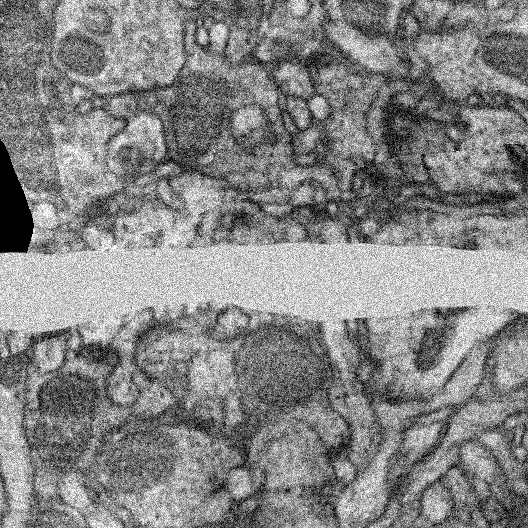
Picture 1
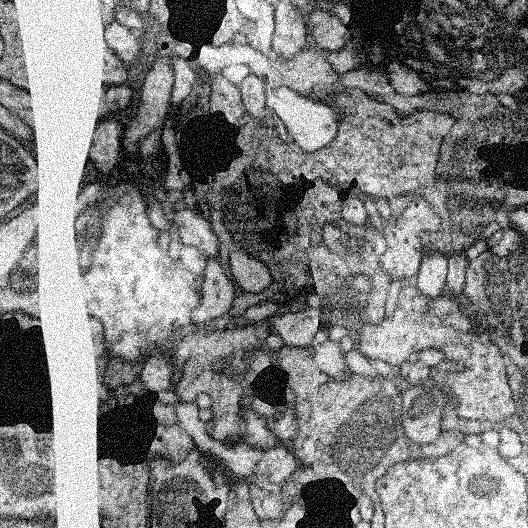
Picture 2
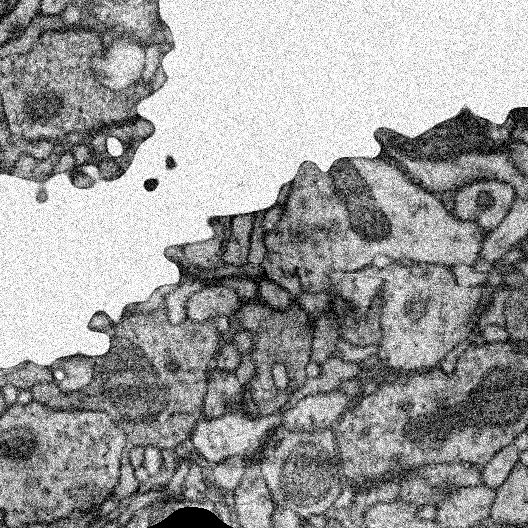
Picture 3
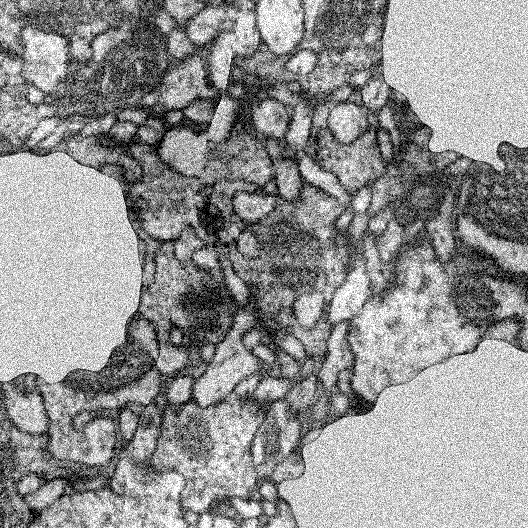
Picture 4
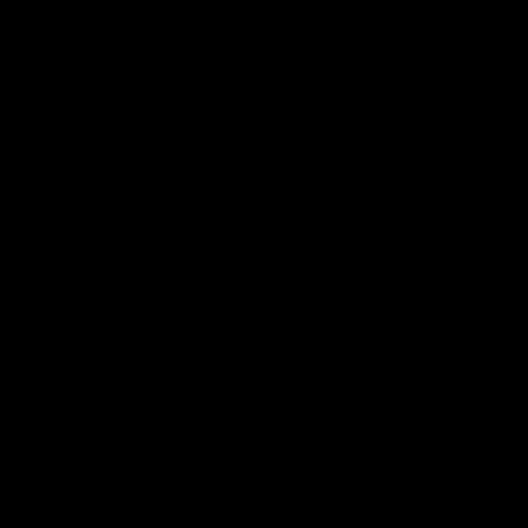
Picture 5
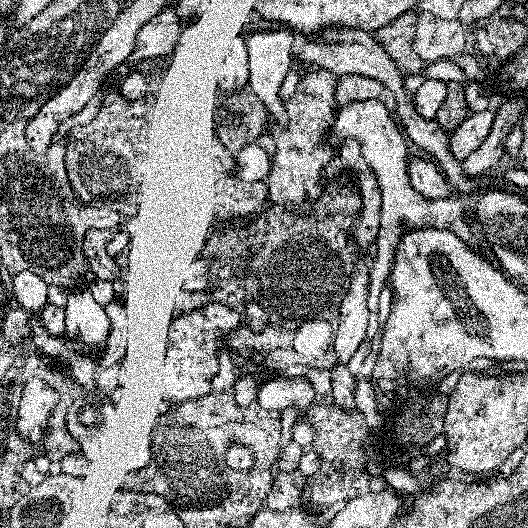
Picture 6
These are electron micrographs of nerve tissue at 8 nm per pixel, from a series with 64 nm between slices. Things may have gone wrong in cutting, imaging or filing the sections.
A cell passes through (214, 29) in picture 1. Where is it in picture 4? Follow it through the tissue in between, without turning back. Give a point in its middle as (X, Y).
(205, 524)

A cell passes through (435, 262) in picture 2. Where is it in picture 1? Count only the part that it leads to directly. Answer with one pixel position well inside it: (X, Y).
(150, 222)

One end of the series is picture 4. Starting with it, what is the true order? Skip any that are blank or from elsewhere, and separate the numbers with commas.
4, 2, 3, 6, 1

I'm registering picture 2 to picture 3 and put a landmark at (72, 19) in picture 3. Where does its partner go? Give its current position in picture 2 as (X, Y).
(336, 78)

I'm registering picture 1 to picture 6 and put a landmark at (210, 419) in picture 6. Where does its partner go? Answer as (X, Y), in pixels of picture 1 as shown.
(221, 157)

